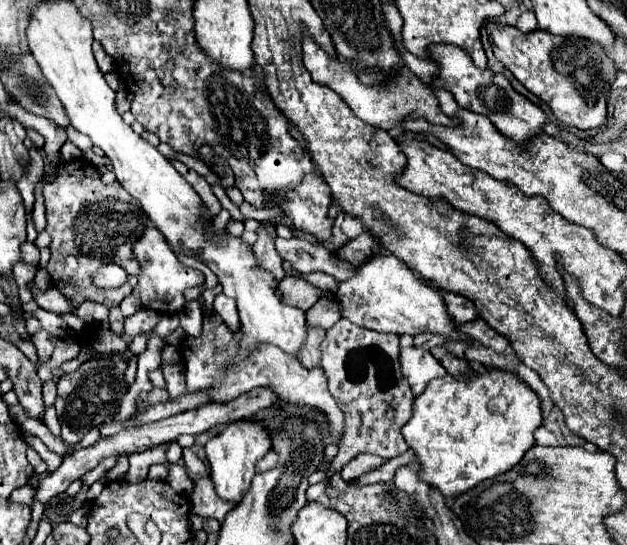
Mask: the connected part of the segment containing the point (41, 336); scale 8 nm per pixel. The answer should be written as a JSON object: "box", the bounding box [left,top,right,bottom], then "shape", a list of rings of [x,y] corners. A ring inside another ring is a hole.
{"box":[31,329,55,363],"shape":[[[39,329],[35,335],[31,335],[31,341],[33,341],[35,347],[37,347],[39,361],[43,363],[45,359],[49,359],[49,355],[53,353],[53,347],[55,347],[55,337],[49,335],[45,329]]]}

